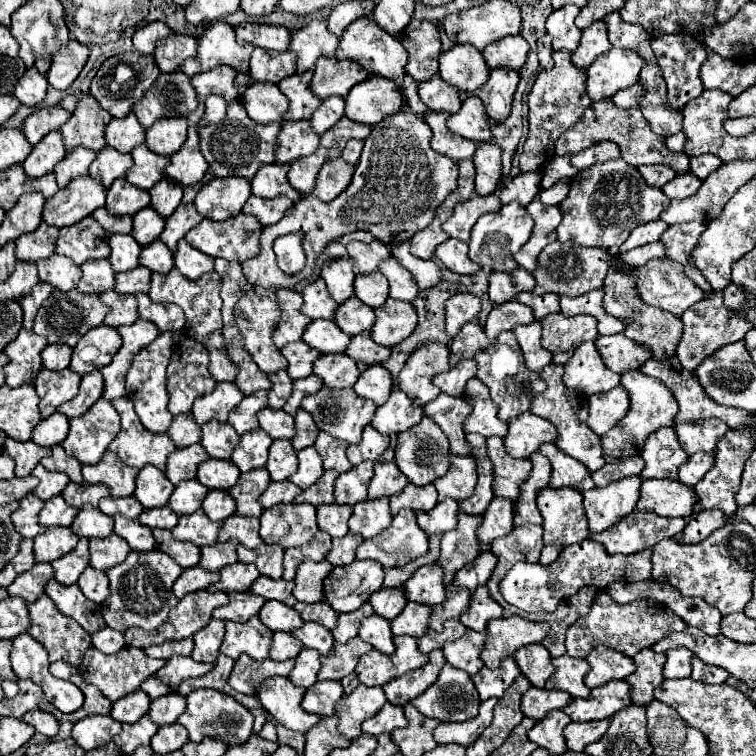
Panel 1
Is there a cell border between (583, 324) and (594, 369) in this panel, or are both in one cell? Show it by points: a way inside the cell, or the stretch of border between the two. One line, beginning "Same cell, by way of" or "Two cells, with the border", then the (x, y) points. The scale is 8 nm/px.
Two cells, with the border (564, 364), (572, 357), (572, 354), (575, 352), (575, 349), (577, 349), (579, 345), (582, 345), (585, 341), (588, 340), (595, 340)

